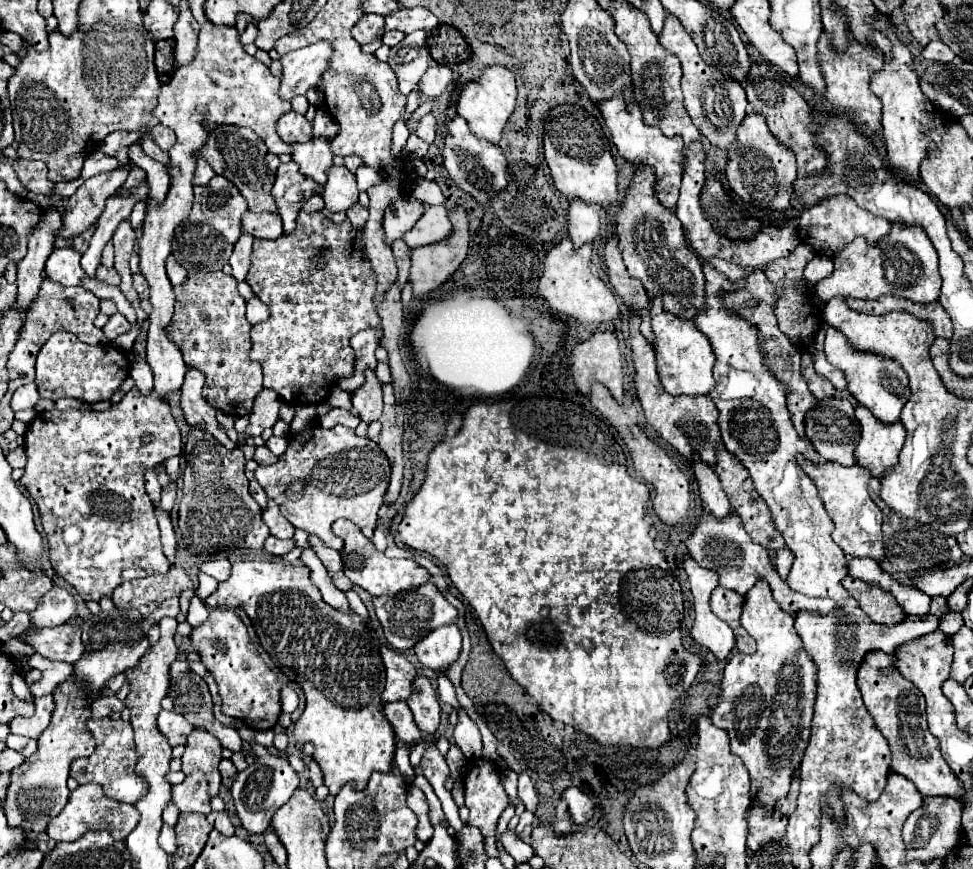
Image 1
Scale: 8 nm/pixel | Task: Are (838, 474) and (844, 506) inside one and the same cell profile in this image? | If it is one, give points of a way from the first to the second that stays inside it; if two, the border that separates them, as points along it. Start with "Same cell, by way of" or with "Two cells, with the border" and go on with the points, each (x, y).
Same cell, by way of (841, 490)

